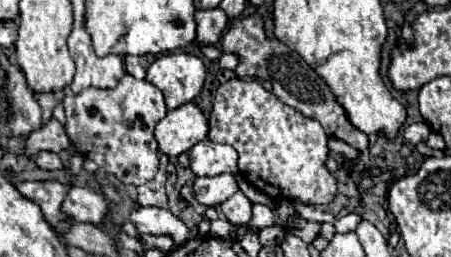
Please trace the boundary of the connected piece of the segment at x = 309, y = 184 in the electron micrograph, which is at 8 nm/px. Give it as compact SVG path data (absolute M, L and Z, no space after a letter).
M233 78L217 88L213 110L209 116L209 140L233 146L239 154L239 172L251 186L255 186L269 198L287 198L311 206L325 206L337 196L339 182L325 166L329 156L329 136L325 134L323 126L319 126L319 122L315 122L313 118L299 114L299 110L283 104L273 92L265 90L257 79Z

